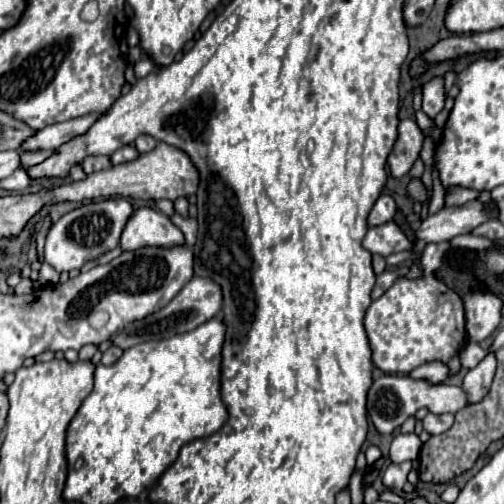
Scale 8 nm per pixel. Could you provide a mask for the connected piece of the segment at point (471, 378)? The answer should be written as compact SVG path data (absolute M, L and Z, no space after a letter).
M489 352L475 368L471 368L471 370L465 374L463 390L467 392L471 404L473 404L473 402L479 402L479 400L489 392L489 386L491 386L491 380L493 380L493 376L495 376L495 370L497 370L495 352Z

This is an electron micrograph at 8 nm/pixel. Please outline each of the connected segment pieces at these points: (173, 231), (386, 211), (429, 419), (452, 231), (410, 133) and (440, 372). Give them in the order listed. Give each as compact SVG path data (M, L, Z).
M151 206L135 208L121 234L121 250L137 250L143 246L177 246L183 244L183 232Z
M383 194L379 196L379 200L375 202L371 214L369 214L369 226L379 226L379 224L385 224L389 220L393 220L395 216L395 200L389 196L389 194Z
M429 412L423 418L423 430L427 430L429 434L441 434L441 432L449 430L451 424L453 424L453 414L439 414L439 416L435 416L435 414Z
M471 200L461 206L445 206L437 214L431 214L423 220L417 230L415 250L423 250L429 242L445 242L459 234L473 232L479 224L487 220L495 220L499 216L499 206L491 200L491 204L483 204L481 200Z
M401 120L399 122L399 140L395 142L395 148L387 160L389 170L395 178L405 176L413 162L417 160L419 152L421 152L421 144L423 144L423 132L417 126L415 120Z
M435 360L435 362L427 362L427 364L421 364L417 366L409 376L415 378L415 380L427 380L427 382L433 382L433 384L441 384L449 378L449 366L441 360Z

